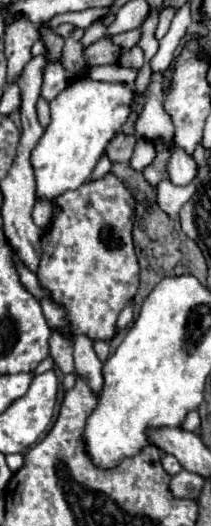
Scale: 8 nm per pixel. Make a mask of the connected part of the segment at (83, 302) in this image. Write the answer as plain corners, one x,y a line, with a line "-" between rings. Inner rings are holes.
107,174
101,180
85,182
81,188
65,192
61,198
57,198
55,204
61,208
61,212
57,214
49,232
41,238
43,254
37,270
39,282
55,302
65,306
67,318
71,322
69,326
75,334
87,334
91,340
109,342
115,336
115,322
119,312
135,296
139,286
139,264
131,240
137,200
119,178

